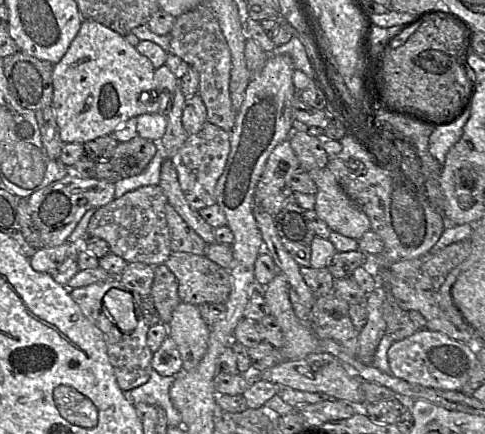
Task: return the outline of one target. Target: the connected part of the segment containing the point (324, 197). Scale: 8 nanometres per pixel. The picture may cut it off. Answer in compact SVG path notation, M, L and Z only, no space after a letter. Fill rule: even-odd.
M327 166L308 173L317 186L314 211L333 232L359 240L371 229L367 215L349 198Z

